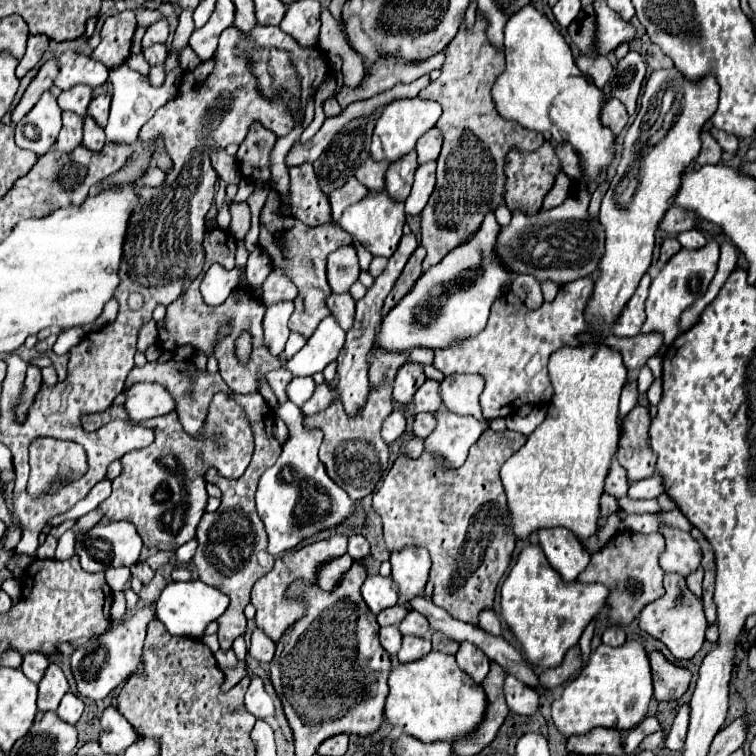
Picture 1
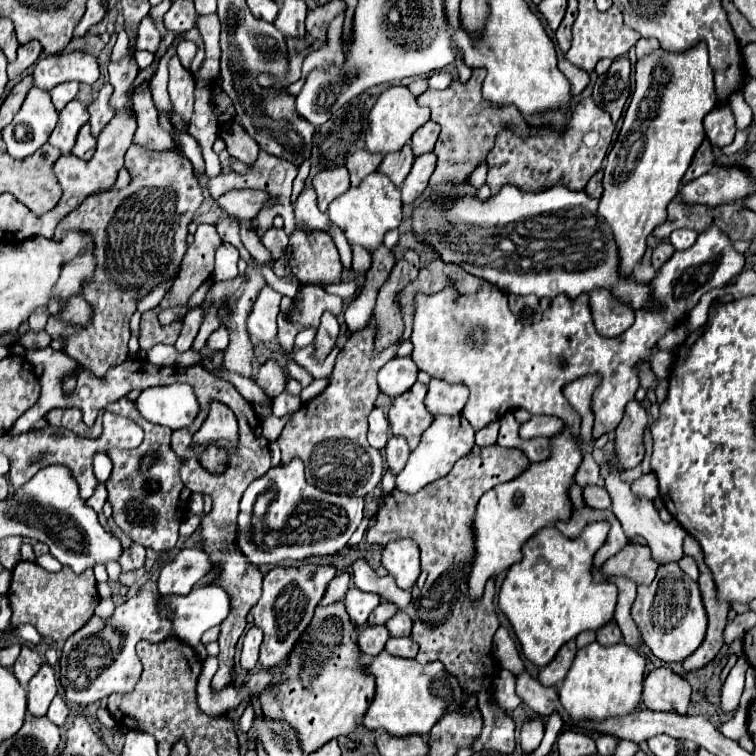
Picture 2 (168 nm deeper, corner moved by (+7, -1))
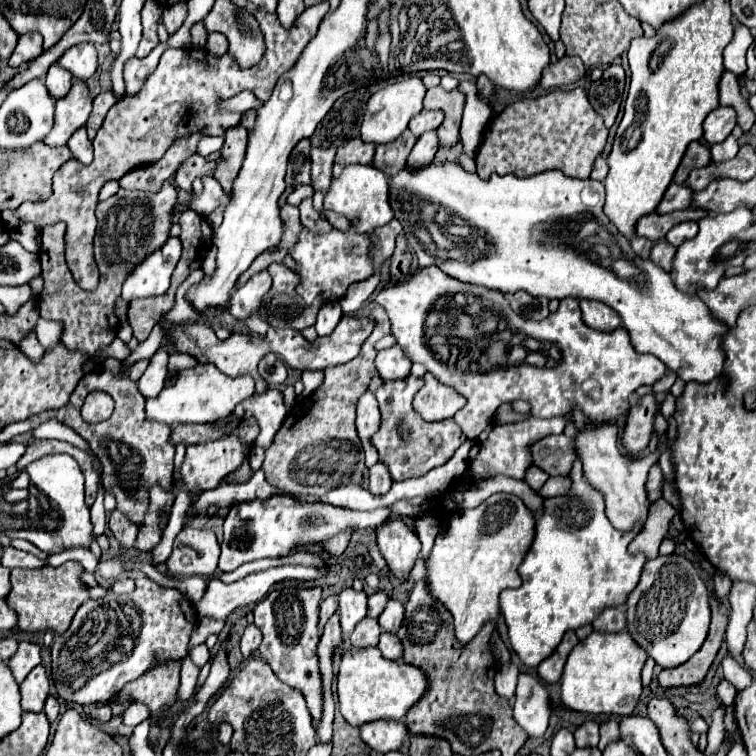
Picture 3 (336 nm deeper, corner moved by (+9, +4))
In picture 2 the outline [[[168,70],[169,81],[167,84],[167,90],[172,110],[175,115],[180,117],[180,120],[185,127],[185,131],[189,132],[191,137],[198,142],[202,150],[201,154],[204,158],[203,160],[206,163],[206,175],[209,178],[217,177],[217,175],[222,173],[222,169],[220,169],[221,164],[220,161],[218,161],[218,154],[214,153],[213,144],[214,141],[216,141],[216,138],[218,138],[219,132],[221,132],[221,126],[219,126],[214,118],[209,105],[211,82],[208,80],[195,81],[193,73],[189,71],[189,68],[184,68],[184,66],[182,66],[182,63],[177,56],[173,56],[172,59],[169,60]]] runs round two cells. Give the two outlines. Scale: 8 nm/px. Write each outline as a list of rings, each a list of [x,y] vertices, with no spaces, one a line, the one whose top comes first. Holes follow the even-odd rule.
[[[173,56],[169,60],[168,70],[169,81],[167,90],[170,105],[174,114],[178,115],[183,122],[185,131],[188,132],[190,118],[192,118],[194,113],[194,90],[197,81],[194,80],[193,73],[189,71],[189,68],[182,66],[177,56]]]
[[[198,80],[196,82],[194,113],[190,118],[188,132],[191,137],[196,139],[195,141],[198,142],[202,150],[201,154],[206,163],[206,175],[213,178],[222,173],[218,154],[214,153],[213,150],[213,144],[218,138],[219,132],[221,132],[221,126],[219,126],[210,109],[210,87],[211,82],[208,80]]]

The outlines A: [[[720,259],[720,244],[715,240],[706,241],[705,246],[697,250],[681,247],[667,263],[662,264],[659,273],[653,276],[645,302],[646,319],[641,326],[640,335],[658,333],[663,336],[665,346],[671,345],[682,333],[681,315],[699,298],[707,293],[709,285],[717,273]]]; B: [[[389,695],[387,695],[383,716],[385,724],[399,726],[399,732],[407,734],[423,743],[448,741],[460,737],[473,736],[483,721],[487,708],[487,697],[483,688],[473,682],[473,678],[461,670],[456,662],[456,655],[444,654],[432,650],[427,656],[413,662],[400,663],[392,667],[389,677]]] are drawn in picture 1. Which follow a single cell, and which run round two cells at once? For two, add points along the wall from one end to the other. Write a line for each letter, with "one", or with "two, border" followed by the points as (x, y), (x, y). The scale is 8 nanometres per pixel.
A: one
B: one

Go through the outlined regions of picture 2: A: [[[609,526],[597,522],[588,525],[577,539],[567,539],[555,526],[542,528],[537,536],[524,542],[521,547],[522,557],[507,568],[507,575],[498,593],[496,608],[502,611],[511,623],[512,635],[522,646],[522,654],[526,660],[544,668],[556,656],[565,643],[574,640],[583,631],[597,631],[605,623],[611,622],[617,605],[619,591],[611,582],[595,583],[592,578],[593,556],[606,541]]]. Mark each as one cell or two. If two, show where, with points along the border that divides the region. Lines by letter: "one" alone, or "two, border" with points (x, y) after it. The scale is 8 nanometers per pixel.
A: one

